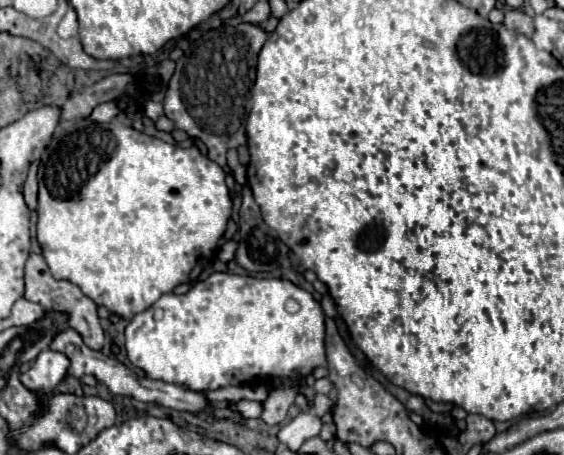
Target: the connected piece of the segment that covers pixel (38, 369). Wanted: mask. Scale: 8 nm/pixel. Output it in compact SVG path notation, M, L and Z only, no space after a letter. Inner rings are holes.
M41 351L37 355L33 367L21 375L21 381L25 387L39 391L39 393L51 393L59 381L67 375L69 359L57 351Z

